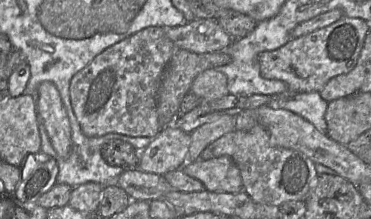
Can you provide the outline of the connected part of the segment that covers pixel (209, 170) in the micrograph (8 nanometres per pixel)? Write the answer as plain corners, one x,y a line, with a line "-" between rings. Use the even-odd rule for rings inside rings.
228,156
198,159
182,168
188,176
201,181
207,191
237,194
243,190
240,170

